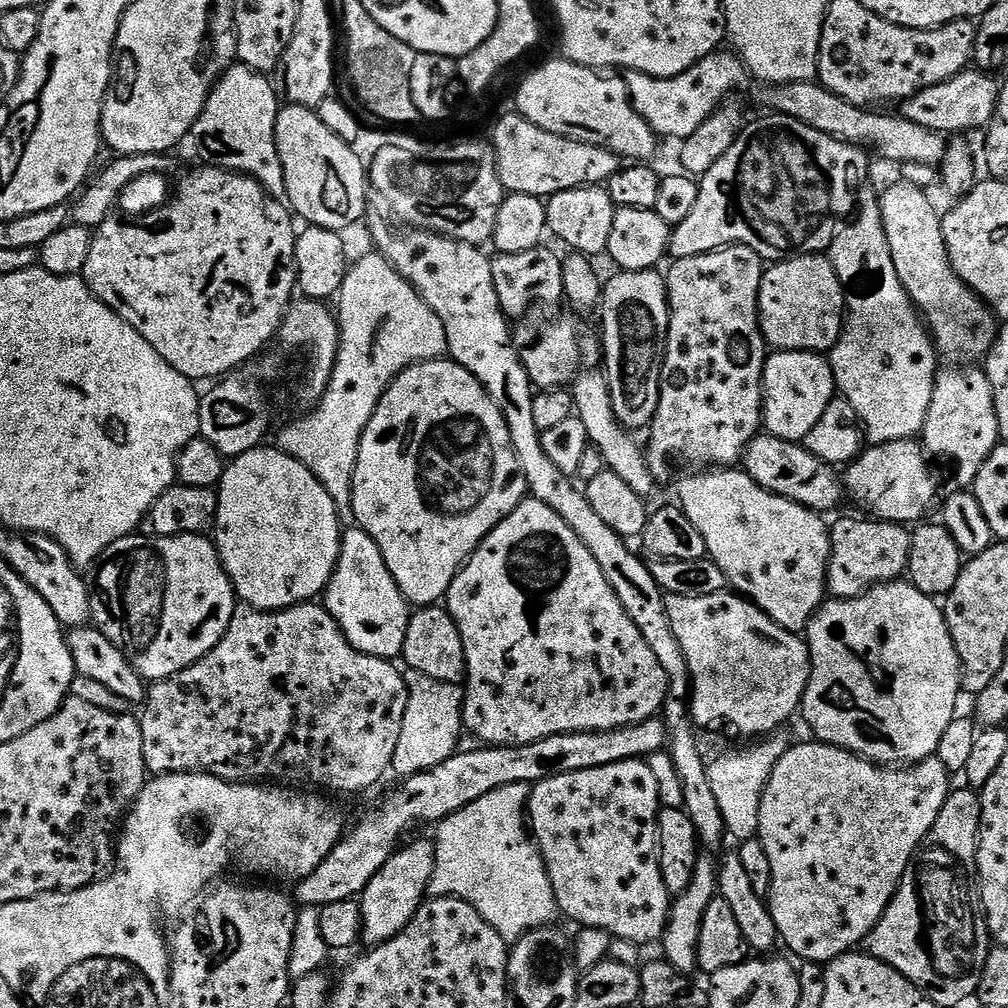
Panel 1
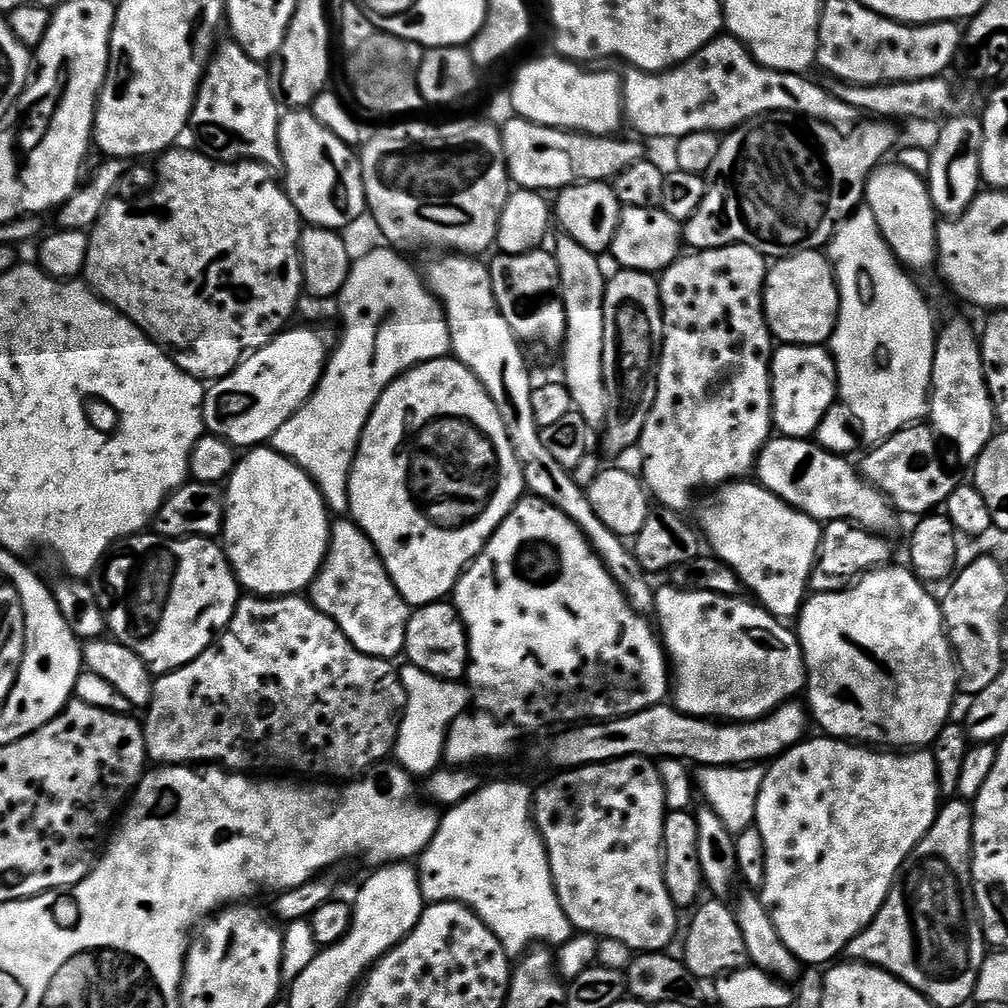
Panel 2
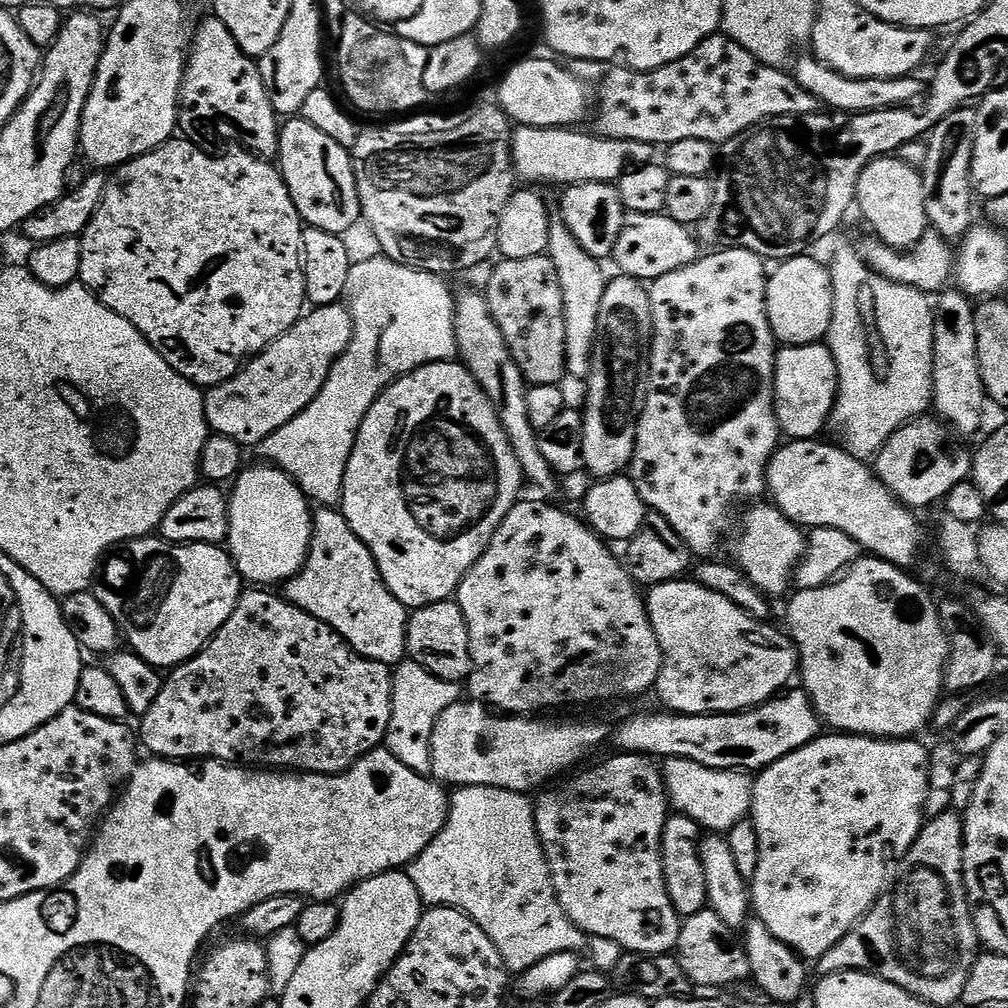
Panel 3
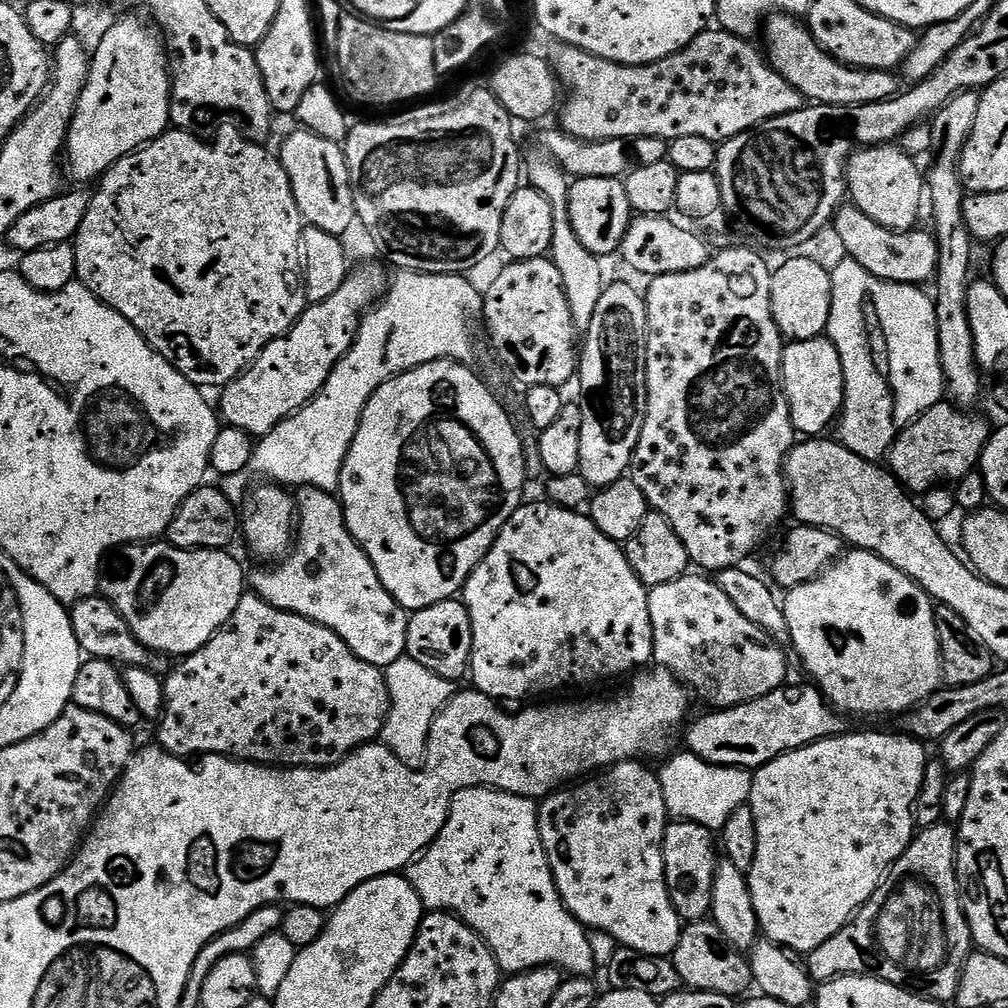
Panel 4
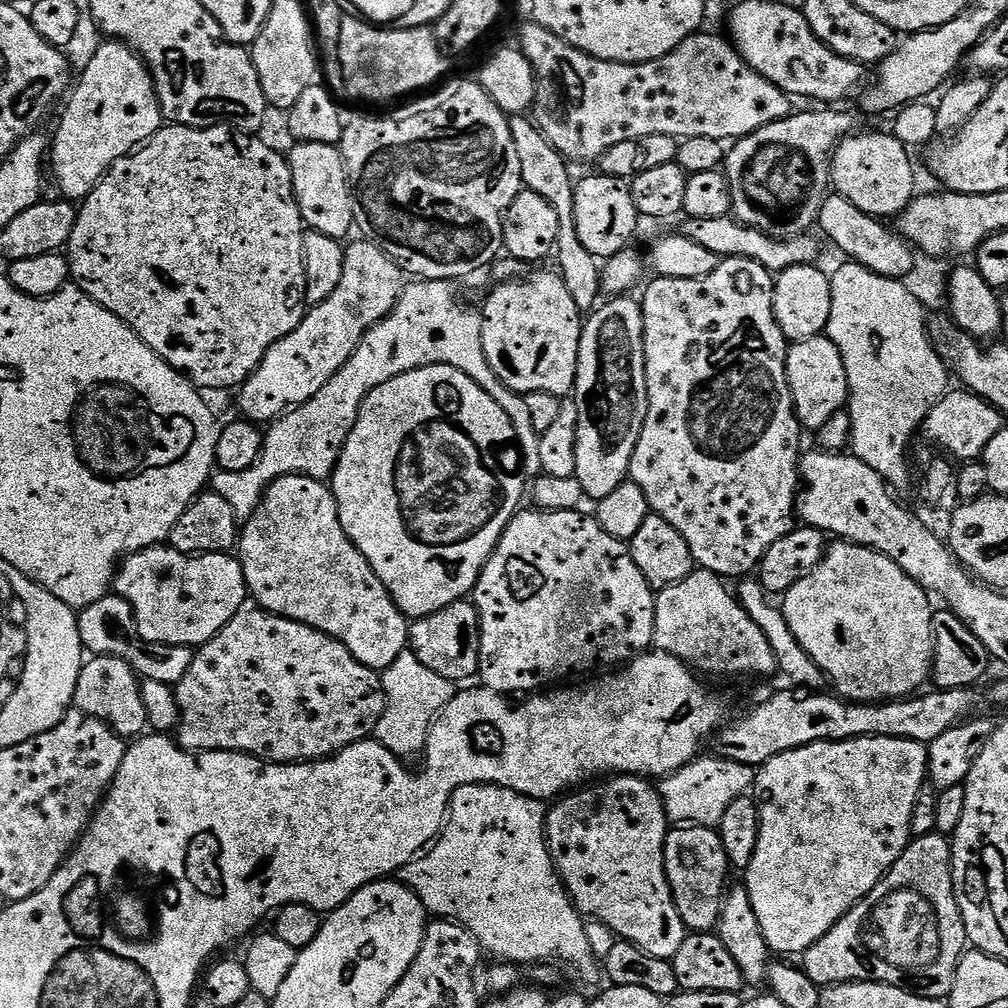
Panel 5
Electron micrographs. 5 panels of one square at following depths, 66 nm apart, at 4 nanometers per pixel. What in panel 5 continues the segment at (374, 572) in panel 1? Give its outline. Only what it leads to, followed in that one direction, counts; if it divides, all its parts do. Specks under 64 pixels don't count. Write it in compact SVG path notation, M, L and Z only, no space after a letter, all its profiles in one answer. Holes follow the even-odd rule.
M283 476L275 480L269 488L265 488L263 496L260 497L260 503L256 505L256 513L243 525L242 535L238 540L238 559L246 578L248 595L255 603L259 604L267 612L274 613L276 616L284 616L288 620L305 624L314 630L332 636L338 642L342 642L342 646L346 646L346 650L350 650L350 654L354 654L354 658L358 662L362 662L367 668L377 670L388 668L390 662L394 662L394 658L398 658L398 654L402 654L409 647L409 621L406 619L404 613L401 612L400 607L392 601L392 596L386 590L383 582L378 578L378 574L374 574L370 562L366 562L363 554L354 546L354 542L350 542L346 530L342 530L342 522L338 518L336 499L331 487L325 481L315 480L309 476Z

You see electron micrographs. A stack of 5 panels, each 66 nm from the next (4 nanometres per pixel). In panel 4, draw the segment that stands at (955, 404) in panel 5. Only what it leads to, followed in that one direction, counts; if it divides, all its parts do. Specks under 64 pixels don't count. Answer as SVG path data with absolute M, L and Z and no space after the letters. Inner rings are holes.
M941 402L930 410L926 410L913 424L901 432L900 436L892 443L892 450L886 457L887 467L893 476L904 485L912 494L925 494L934 486L943 485L945 482L961 480L966 474L970 474L979 465L980 455L988 445L990 427L980 416L967 416L967 411L961 410L951 402Z

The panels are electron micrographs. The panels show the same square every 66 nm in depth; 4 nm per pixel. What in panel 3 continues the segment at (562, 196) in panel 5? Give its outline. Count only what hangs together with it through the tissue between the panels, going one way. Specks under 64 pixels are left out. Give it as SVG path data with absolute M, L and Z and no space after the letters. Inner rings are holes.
M556 206L549 211L550 238L547 255L558 270L558 282L562 286L564 321L566 322L566 372L569 377L586 378L592 372L592 352L596 349L598 334L598 310L602 310L602 294L606 294L609 277L604 276L601 261L596 260L570 234L570 226L562 218L562 210Z

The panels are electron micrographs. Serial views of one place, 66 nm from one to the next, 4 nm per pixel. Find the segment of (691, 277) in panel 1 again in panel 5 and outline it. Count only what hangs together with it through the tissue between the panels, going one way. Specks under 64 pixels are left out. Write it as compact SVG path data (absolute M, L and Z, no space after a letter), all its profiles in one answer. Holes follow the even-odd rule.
M729 256L721 259L718 270L714 270L714 274L706 274L706 278L666 278L661 276L653 279L653 284L645 290L642 295L642 307L644 309L644 357L646 358L646 390L648 391L648 413L646 414L646 422L642 426L642 434L638 438L638 442L634 446L634 454L632 461L628 467L628 474L631 480L638 486L642 486L642 494L646 494L648 499L648 507L655 515L666 518L666 522L670 522L670 526L674 526L674 530L678 530L678 534L682 534L682 538L686 538L686 546L690 546L690 554L693 561L703 571L712 572L715 576L721 578L729 578L728 576L736 576L735 578L744 578L749 574L755 573L760 566L760 559L766 554L766 550L770 550L770 546L774 546L774 542L778 542L778 538L786 538L786 534L790 534L792 529L798 524L798 489L800 483L800 458L802 455L802 447L800 448L800 432L802 433L802 425L800 419L796 417L796 408L792 405L792 388L788 384L788 375L786 374L786 362L790 355L789 341L785 340L782 330L776 321L774 314L774 306L772 305L772 286L774 283L773 273L764 268L758 262L754 262L745 256Z

